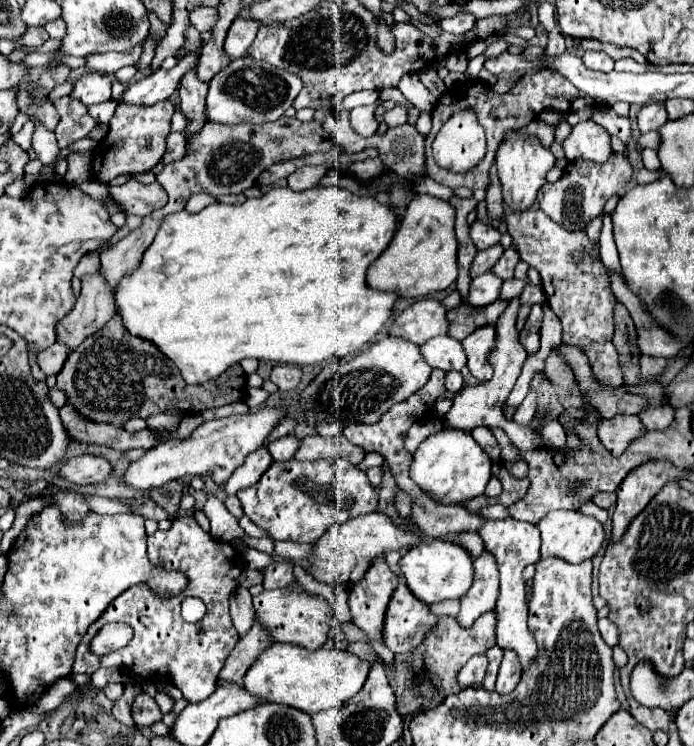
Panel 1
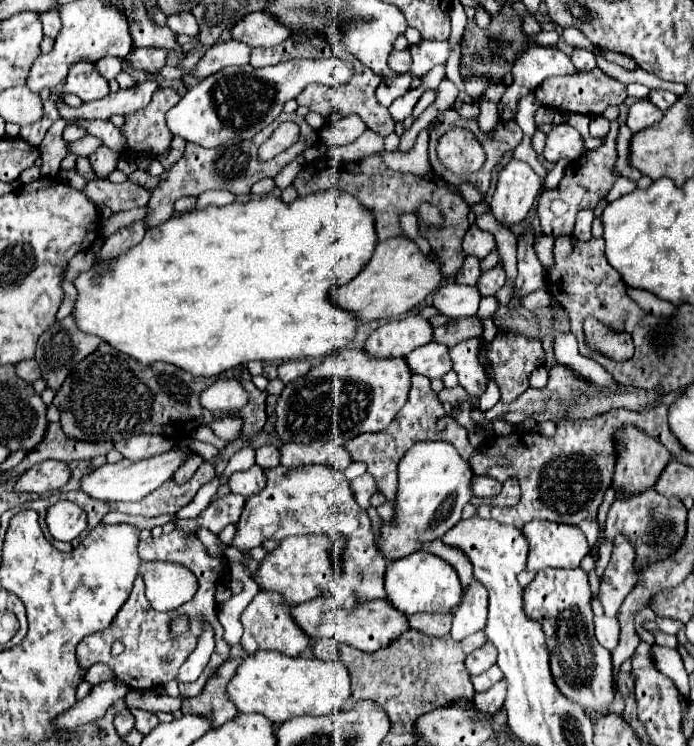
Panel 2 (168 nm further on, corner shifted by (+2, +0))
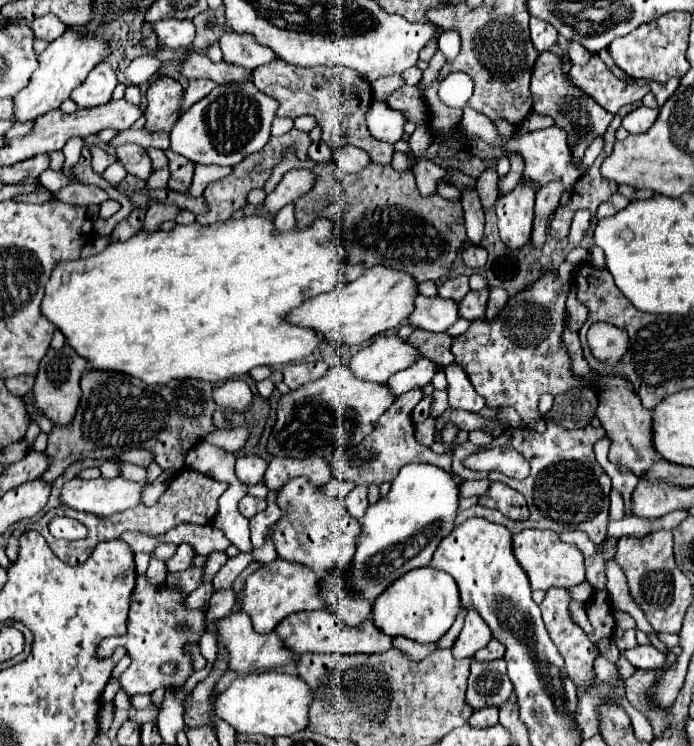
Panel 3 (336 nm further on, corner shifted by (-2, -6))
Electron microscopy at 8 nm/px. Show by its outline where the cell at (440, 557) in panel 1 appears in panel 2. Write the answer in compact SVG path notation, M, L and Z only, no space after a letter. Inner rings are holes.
M421 551L403 557L401 561L391 561L385 573L387 599L405 615L413 613L447 613L461 599L461 583L457 571L441 557Z

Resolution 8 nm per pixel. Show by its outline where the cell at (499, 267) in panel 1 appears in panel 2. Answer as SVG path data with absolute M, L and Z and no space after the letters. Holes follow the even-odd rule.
M497 265L497 267L493 267L491 271L485 271L485 273L479 277L477 287L479 287L481 295L495 295L495 293L503 287L505 279L507 279L507 275L505 275L503 267Z

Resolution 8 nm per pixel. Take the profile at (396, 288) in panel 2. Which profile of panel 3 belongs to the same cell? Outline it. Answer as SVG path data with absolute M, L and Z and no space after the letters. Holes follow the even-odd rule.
M375 265L359 279L345 283L343 287L335 287L329 293L307 299L295 307L295 311L289 311L285 319L293 325L315 331L329 345L361 345L383 331L401 327L407 321L407 315L413 311L413 301L417 295L417 283L409 273Z

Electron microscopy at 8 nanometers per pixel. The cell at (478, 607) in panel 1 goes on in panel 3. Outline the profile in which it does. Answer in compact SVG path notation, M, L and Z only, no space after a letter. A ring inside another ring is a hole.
M469 611L465 615L465 623L461 629L459 639L453 645L453 657L455 659L465 659L465 657L473 657L479 649L483 649L487 643L491 641L491 631L489 627L485 627L485 621L479 619L479 615L475 611Z

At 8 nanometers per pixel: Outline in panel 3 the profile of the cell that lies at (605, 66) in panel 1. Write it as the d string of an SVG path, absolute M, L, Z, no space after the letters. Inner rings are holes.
M569 43L567 55L569 55L569 61L575 65L585 65L591 59L591 53L585 51L585 47L581 47L579 43Z

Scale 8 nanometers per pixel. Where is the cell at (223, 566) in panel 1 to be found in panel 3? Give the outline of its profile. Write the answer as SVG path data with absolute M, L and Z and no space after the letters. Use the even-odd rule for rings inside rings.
M145 575L137 577L135 585L135 603L129 611L129 625L123 637L107 637L99 645L99 657L109 657L117 645L123 645L131 655L131 665L121 673L119 681L123 691L133 697L139 693L153 693L159 687L177 687L183 685L185 679L191 675L191 659L185 655L185 643L199 643L201 633L205 631L205 611L187 611L185 597L177 587L171 589L167 585L153 587L145 579ZM165 663L175 665L173 675L163 675L161 667Z

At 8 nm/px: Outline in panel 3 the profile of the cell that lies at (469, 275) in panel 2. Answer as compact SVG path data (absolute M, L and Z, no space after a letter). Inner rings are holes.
M459 275L459 277L449 277L447 281L443 281L437 289L437 295L443 299L453 299L453 301L461 301L467 293L469 293L469 277L467 275Z

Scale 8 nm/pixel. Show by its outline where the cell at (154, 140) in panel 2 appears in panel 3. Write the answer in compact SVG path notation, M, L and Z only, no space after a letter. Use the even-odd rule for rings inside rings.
M157 77L147 93L145 107L145 127L149 131L171 131L179 117L179 107L183 103L183 87L173 77Z

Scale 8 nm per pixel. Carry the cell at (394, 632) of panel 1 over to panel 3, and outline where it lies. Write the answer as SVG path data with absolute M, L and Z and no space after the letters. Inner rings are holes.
M301 611L285 617L275 627L275 633L281 637L283 645L297 653L339 653L339 655L353 655L353 653L383 653L391 649L391 637L377 631L377 627L371 623L371 619L363 621L361 627L347 627L337 615L331 615L329 611Z

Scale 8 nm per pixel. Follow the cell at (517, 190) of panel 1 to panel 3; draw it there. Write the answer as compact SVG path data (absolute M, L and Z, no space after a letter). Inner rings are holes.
M517 185L511 193L501 195L497 201L499 235L509 249L521 249L531 239L533 229L535 191L529 185Z

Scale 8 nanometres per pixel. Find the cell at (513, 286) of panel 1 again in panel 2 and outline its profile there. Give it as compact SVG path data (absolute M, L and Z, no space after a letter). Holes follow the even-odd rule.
M483 297L483 299L481 299L481 305L479 305L479 311L477 311L477 317L481 317L481 319L493 317L493 313L495 313L497 309L499 309L497 297Z

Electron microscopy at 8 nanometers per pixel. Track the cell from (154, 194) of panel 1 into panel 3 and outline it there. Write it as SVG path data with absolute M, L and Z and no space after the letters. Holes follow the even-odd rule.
M73 183L73 185L67 185L59 191L53 193L51 199L57 199L57 201L63 201L63 203L69 203L69 205L81 205L81 207L87 207L87 205L93 205L93 203L103 203L107 199L107 193L103 189L99 189L97 185L83 185L83 183Z

